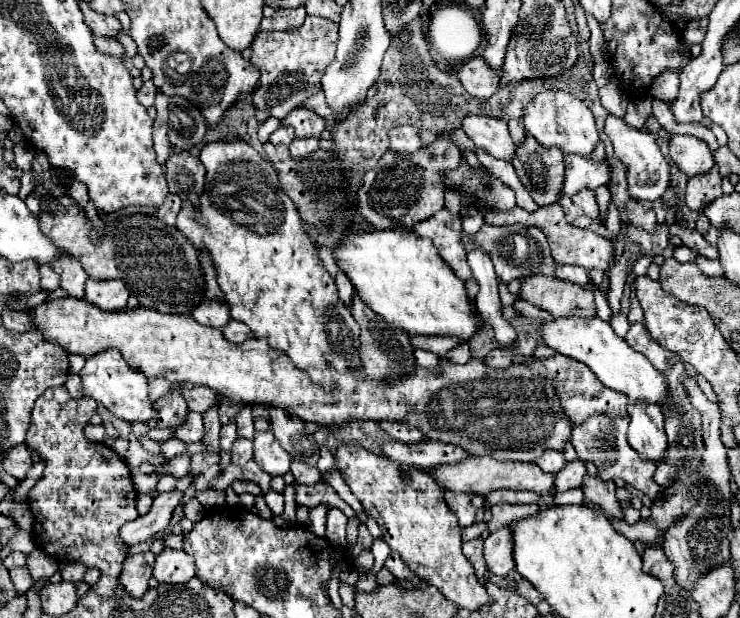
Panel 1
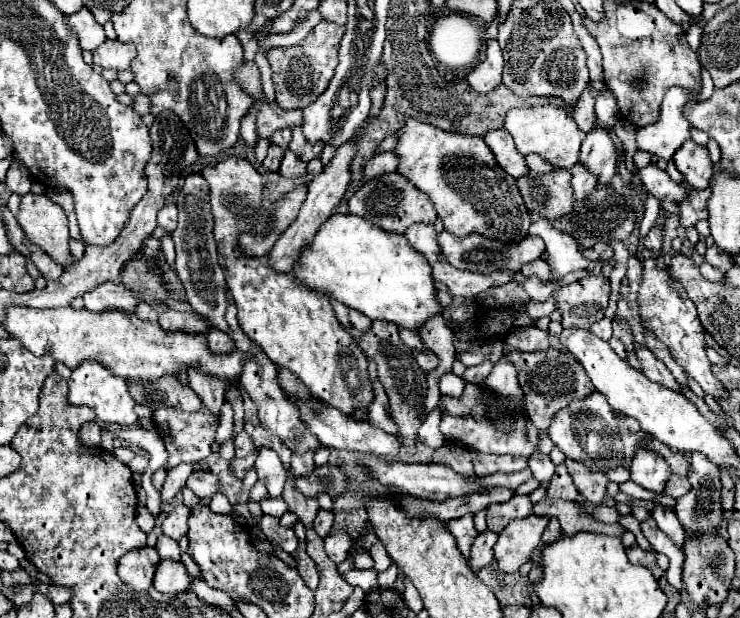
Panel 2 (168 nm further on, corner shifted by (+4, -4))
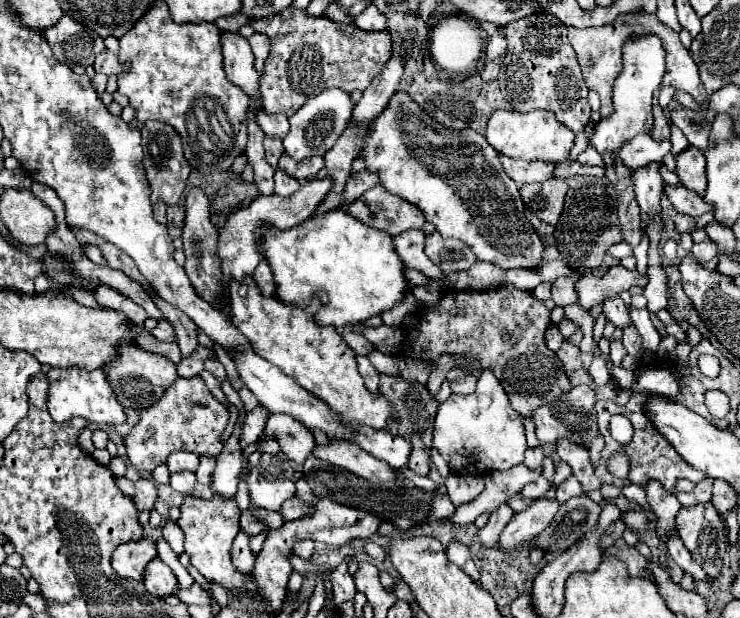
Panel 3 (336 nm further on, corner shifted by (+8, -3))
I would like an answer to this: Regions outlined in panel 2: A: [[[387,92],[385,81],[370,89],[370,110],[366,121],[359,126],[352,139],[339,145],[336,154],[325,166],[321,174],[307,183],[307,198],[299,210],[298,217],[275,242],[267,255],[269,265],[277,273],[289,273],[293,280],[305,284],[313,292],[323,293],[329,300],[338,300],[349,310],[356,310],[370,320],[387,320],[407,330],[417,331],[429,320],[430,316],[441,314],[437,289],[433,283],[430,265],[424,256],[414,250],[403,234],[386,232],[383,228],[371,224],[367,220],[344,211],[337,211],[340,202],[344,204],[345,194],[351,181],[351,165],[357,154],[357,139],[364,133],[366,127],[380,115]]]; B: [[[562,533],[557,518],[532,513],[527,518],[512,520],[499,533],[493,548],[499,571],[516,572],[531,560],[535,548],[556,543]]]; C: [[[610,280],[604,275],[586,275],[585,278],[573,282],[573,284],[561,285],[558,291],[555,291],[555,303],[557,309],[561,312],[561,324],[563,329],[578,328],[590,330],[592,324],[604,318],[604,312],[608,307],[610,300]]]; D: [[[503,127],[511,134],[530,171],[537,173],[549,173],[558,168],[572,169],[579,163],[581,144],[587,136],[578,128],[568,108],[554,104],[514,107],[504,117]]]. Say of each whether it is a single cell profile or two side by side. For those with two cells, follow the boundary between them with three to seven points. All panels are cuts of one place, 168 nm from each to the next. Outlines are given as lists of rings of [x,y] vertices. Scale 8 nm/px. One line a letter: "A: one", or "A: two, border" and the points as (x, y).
A: two, border (336, 211), (317, 229), (311, 240), (301, 250), (290, 268), (290, 272)
B: two, border (551, 517), (540, 536), (540, 543), (542, 545)
C: one
D: two, border (524, 156), (530, 153), (537, 153), (556, 168)

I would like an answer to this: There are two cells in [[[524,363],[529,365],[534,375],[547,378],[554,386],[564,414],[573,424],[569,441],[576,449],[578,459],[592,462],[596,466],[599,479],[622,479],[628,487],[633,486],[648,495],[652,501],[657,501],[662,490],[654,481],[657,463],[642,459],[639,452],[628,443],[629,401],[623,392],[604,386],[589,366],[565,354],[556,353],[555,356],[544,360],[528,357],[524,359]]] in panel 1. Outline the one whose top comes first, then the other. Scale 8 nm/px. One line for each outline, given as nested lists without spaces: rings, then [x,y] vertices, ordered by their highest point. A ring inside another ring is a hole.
[[[556,353],[548,359],[536,360],[534,357],[524,359],[534,375],[547,378],[554,386],[565,416],[573,426],[584,424],[588,418],[604,415],[607,418],[623,417],[627,415],[627,404],[629,401],[623,392],[612,390],[604,386],[592,369],[583,362],[573,360],[565,354]]]
[[[604,415],[593,416],[588,418],[584,424],[572,427],[569,441],[576,449],[579,460],[592,462],[596,466],[599,479],[622,479],[628,487],[633,486],[648,495],[652,501],[657,501],[661,497],[662,490],[662,487],[654,481],[657,463],[642,459],[639,452],[630,447],[627,440],[628,423],[629,417],[627,415],[613,418],[607,418]]]

